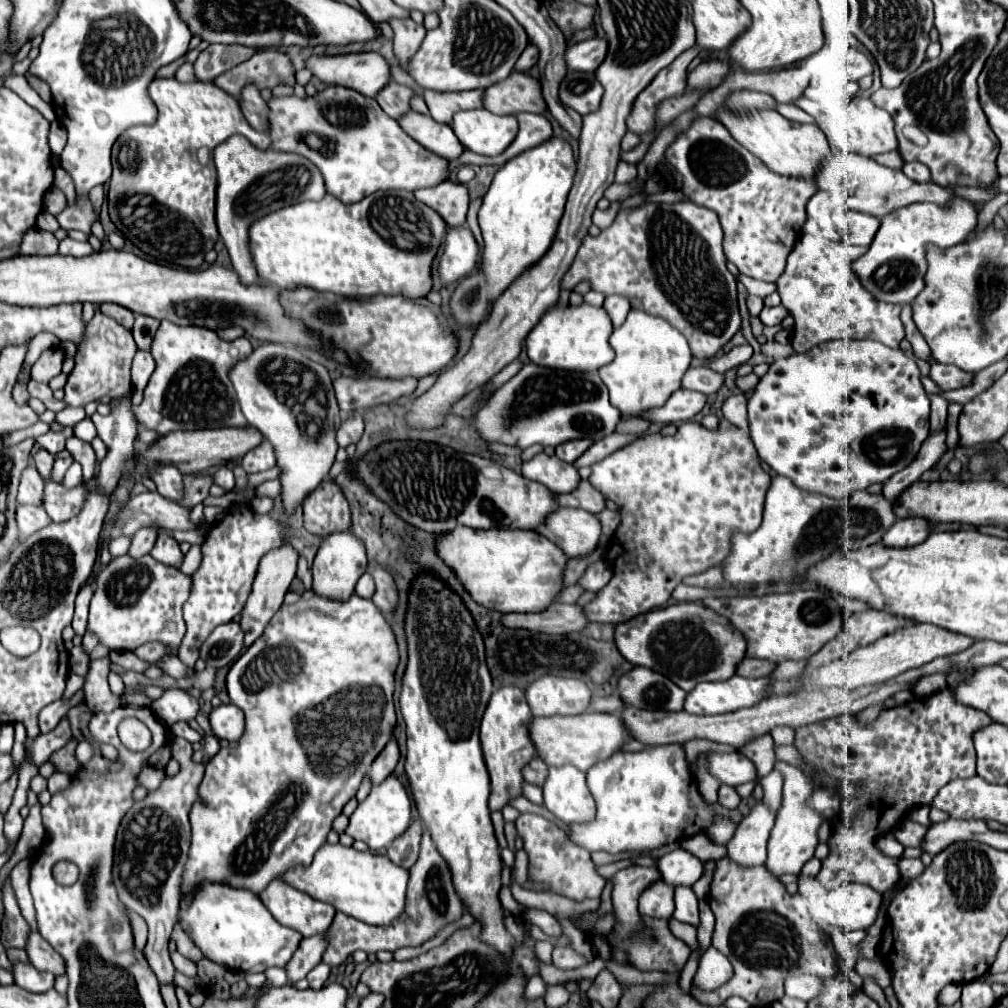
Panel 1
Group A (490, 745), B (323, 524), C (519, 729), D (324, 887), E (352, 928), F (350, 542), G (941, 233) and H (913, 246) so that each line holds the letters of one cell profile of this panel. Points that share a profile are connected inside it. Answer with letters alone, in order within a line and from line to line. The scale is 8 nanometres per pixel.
A C
B
D
E
F
G H

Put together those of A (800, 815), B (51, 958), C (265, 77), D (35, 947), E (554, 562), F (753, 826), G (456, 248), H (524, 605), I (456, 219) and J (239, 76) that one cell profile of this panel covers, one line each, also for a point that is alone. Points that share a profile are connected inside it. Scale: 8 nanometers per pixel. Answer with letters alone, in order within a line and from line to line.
A
B D
C J
E H
F
G
I

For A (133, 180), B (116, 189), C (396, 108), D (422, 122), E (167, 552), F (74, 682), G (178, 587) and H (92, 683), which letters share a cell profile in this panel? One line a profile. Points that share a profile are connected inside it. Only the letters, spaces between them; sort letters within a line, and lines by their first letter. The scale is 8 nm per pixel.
A B
C
D
E
F
G
H

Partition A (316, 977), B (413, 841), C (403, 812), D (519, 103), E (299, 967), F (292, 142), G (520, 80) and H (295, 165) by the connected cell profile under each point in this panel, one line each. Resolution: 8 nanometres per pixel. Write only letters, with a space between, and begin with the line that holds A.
A
B
C
D G
E
F
H

